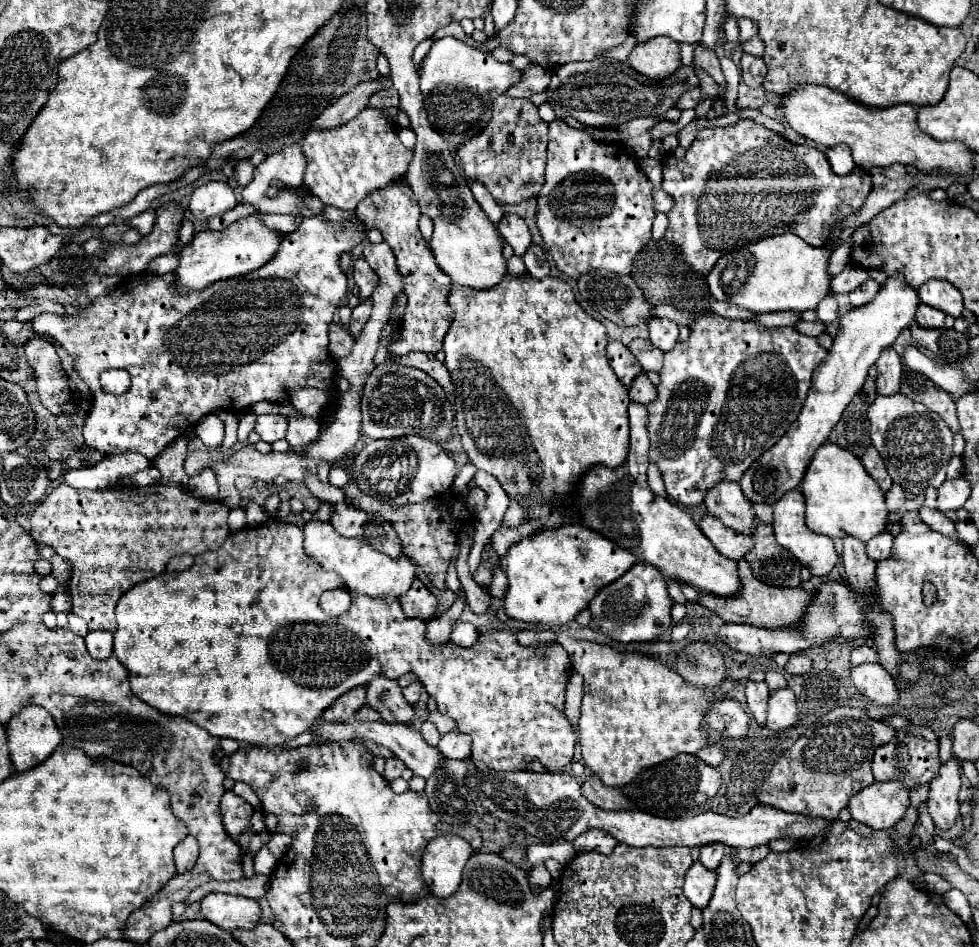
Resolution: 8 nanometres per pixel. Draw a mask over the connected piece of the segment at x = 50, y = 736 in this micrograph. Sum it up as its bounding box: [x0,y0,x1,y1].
[6,705,62,771]

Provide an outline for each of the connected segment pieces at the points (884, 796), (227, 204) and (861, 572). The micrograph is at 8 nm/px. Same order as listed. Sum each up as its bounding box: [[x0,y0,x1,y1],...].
[[848,781,908,829],[188,181,238,221],[842,535,876,593]]

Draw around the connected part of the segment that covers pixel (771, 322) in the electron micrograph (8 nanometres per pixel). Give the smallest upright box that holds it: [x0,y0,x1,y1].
[754,311,800,327]

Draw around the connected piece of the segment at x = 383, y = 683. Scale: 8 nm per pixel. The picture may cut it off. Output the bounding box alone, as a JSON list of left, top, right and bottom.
[366,675,414,723]

